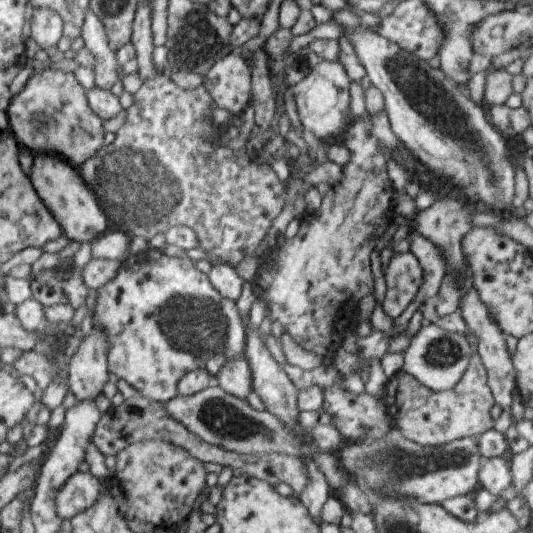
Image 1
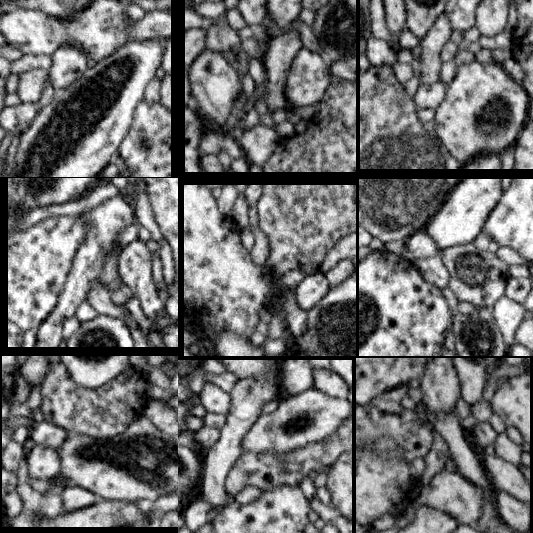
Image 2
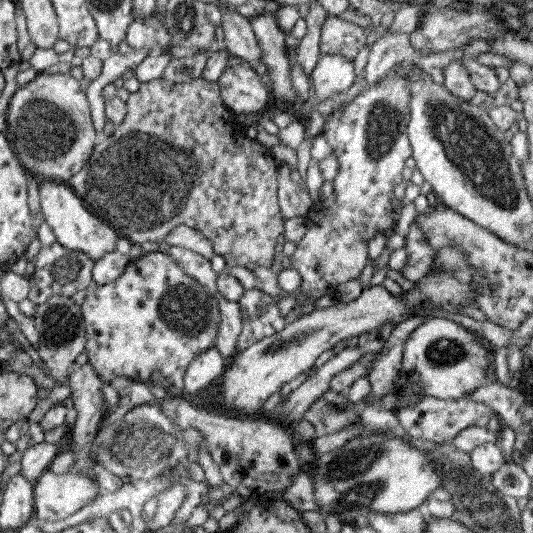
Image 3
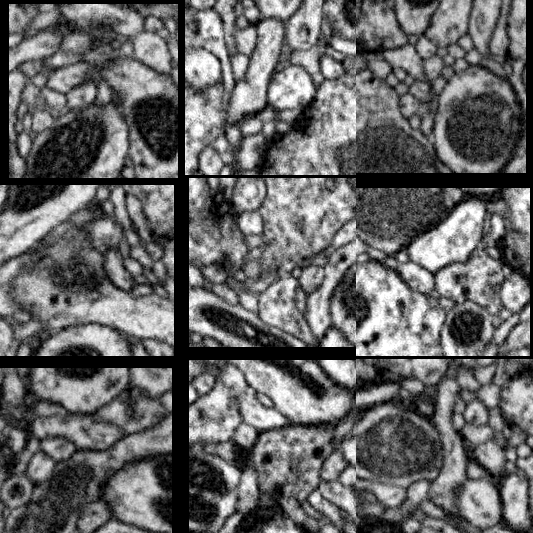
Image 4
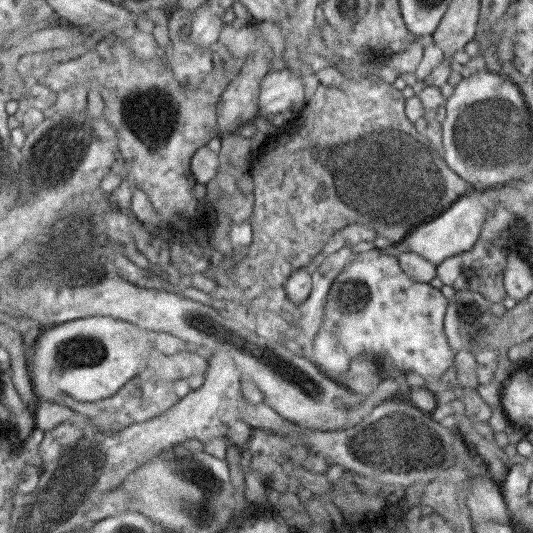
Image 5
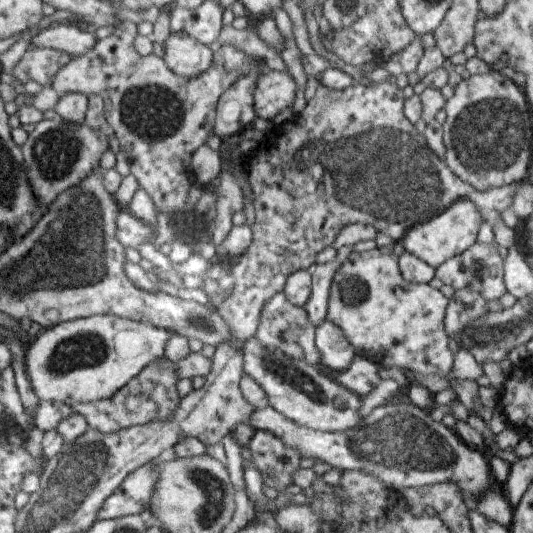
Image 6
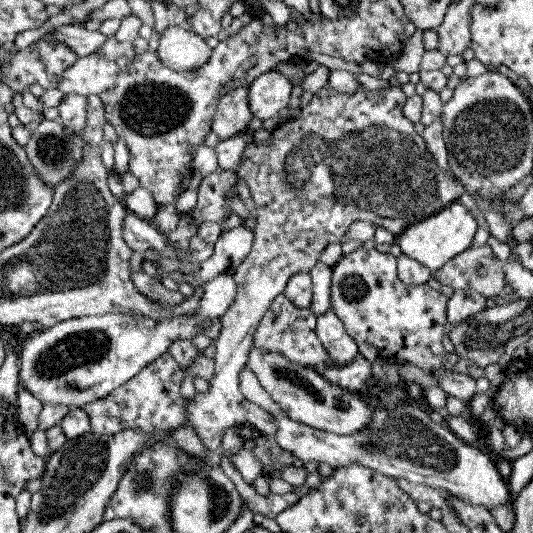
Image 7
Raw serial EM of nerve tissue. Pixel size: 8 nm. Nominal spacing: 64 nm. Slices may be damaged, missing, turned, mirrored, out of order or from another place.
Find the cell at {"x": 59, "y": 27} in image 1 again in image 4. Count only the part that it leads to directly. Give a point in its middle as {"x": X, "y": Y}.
{"x": 487, "y": 1}

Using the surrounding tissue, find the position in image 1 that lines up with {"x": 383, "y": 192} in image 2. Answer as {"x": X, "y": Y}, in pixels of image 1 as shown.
{"x": 153, "y": 191}

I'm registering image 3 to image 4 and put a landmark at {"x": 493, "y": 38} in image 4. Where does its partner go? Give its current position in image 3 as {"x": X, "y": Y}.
{"x": 32, "y": 43}

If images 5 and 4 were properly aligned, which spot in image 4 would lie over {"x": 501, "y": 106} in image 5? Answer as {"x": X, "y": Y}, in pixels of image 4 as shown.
{"x": 494, "y": 101}

